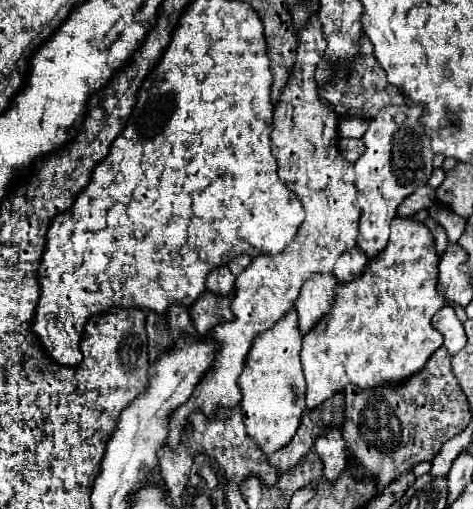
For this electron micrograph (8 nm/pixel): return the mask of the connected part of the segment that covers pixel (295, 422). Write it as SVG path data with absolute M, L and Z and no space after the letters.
M292 307L272 329L254 339L252 349L246 355L244 371L238 381L242 391L242 413L248 435L260 445L264 455L272 455L288 445L300 425L302 411L306 409L306 383L300 351L302 333L298 329L298 313Z

